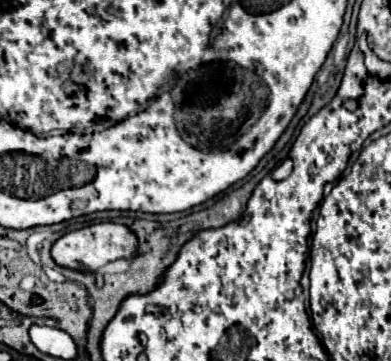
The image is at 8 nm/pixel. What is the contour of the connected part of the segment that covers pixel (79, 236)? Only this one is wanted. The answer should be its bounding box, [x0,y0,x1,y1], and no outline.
[51,223,138,271]

